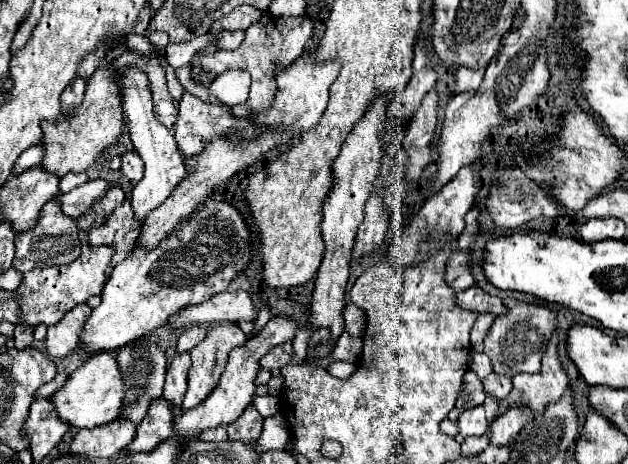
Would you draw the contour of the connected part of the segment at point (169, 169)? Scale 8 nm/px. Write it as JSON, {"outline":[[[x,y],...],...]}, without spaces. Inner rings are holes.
{"outline":[[[127,71],[121,75],[121,81],[123,81],[123,87],[121,87],[123,111],[129,121],[127,127],[131,133],[131,141],[135,145],[135,151],[141,155],[145,163],[145,175],[133,187],[133,193],[131,193],[131,205],[135,211],[135,219],[143,225],[143,219],[147,219],[147,215],[155,207],[159,207],[167,199],[167,195],[171,195],[177,183],[181,183],[183,177],[187,177],[187,165],[183,161],[183,155],[177,149],[171,129],[161,125],[153,115],[153,103],[151,103],[151,91],[149,91],[147,77],[141,71]]]}

